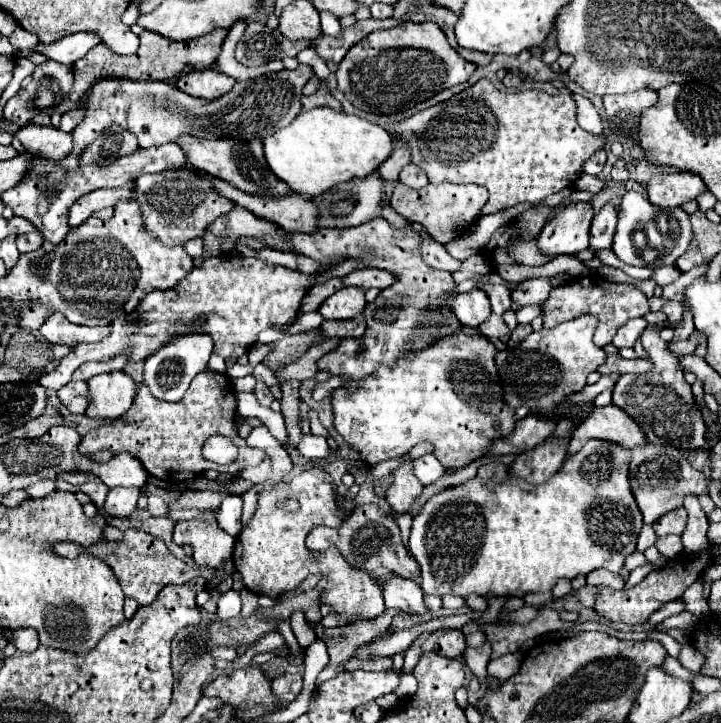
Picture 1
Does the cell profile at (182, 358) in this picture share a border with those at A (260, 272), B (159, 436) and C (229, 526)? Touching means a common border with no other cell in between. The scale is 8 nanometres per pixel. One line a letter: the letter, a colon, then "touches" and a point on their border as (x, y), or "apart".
A: touches (185, 335)
B: touches (169, 401)
C: apart

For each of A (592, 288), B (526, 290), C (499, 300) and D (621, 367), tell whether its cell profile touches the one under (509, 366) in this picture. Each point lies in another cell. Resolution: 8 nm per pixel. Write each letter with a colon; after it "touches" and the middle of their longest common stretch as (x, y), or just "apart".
A: touches (577, 317)
B: apart
C: apart
D: touches (602, 362)

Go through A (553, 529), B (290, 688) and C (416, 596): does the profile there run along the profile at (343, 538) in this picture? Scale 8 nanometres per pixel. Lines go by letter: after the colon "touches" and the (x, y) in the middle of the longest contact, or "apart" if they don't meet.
A: touches (416, 561)
B: apart
C: touches (400, 578)

